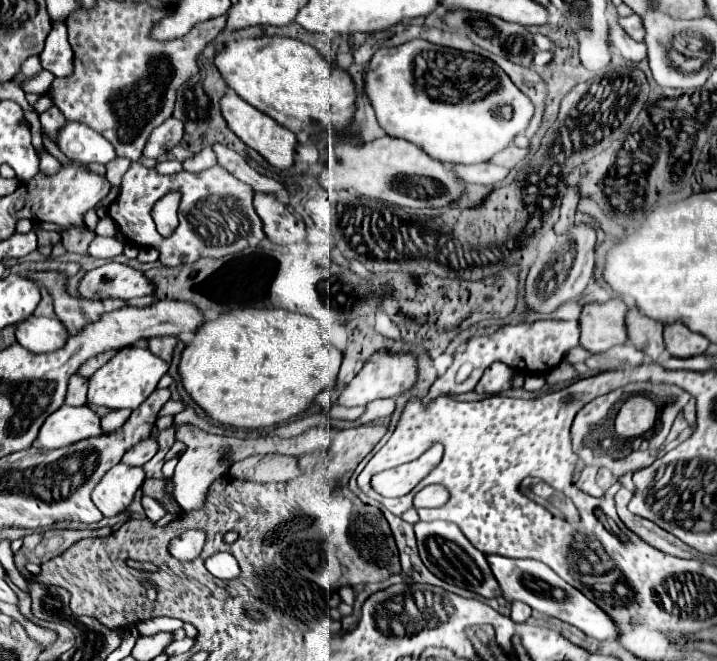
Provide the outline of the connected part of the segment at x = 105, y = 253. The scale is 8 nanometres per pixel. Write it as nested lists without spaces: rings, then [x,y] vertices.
[[[96,237],[88,249],[88,253],[96,259],[114,259],[122,251],[124,251],[124,241],[118,237]]]

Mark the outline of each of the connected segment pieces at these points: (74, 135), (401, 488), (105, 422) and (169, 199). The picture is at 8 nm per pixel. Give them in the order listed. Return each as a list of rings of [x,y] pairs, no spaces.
[[[68,121],[58,133],[60,151],[80,163],[110,163],[116,157],[112,143],[86,125]]]
[[[432,445],[426,453],[422,453],[416,461],[400,465],[373,476],[371,485],[376,492],[384,497],[401,497],[406,495],[418,481],[432,471],[442,457],[442,445]]]
[[[116,409],[116,411],[108,411],[100,421],[102,421],[102,431],[116,431],[118,427],[122,427],[126,423],[130,415],[130,409]]]
[[[170,191],[154,205],[151,211],[156,229],[164,237],[168,237],[178,227],[180,199],[182,195],[178,191]]]

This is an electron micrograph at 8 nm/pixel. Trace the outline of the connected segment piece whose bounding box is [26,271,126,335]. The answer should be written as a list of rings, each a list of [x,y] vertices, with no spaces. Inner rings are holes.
[[[54,271],[48,273],[26,273],[28,277],[44,283],[52,297],[54,297],[54,313],[62,321],[62,325],[68,329],[68,335],[80,333],[84,325],[90,325],[98,321],[104,313],[110,313],[114,309],[126,307],[126,301],[122,299],[110,299],[110,301],[82,301],[80,297],[70,297],[66,293],[66,277]]]

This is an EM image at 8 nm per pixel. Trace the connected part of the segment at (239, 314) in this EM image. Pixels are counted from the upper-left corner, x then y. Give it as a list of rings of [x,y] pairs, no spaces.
[[[234,309],[230,313],[222,313],[216,321],[208,321],[204,323],[198,331],[194,341],[182,351],[182,361],[180,361],[180,377],[184,381],[186,391],[192,395],[192,399],[216,421],[224,423],[224,425],[232,425],[232,427],[242,427],[242,429],[264,429],[264,427],[272,427],[278,423],[284,423],[296,415],[300,415],[302,411],[306,411],[312,401],[318,397],[318,393],[322,389],[334,389],[336,387],[336,377],[340,371],[340,363],[342,363],[342,353],[332,345],[326,329],[322,329],[318,325],[316,319],[300,315],[300,313],[290,313],[284,309]]]

